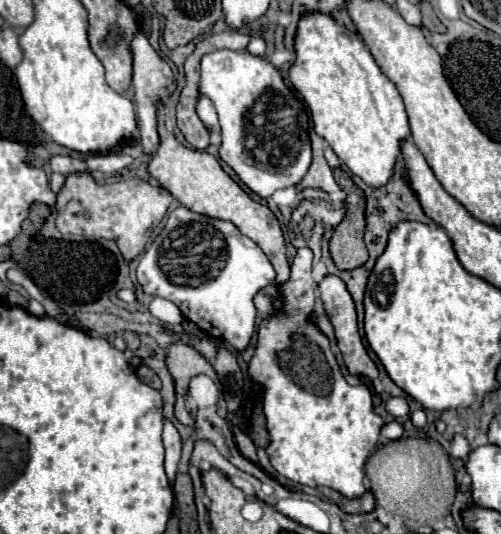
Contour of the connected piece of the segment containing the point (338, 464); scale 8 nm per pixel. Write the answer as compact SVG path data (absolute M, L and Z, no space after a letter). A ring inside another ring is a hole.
M299 248L291 264L291 278L281 286L281 296L285 296L283 314L269 318L259 328L259 342L249 364L249 374L255 382L265 386L263 412L267 420L267 430L271 434L271 444L267 446L269 460L273 468L285 478L305 484L305 486L329 486L341 492L345 498L361 498L367 488L363 484L363 466L377 446L379 430L383 426L381 416L373 412L373 398L367 384L349 386L339 370L339 364L329 348L329 340L309 324L309 312L315 304L315 282L311 276L313 252L309 248Z

